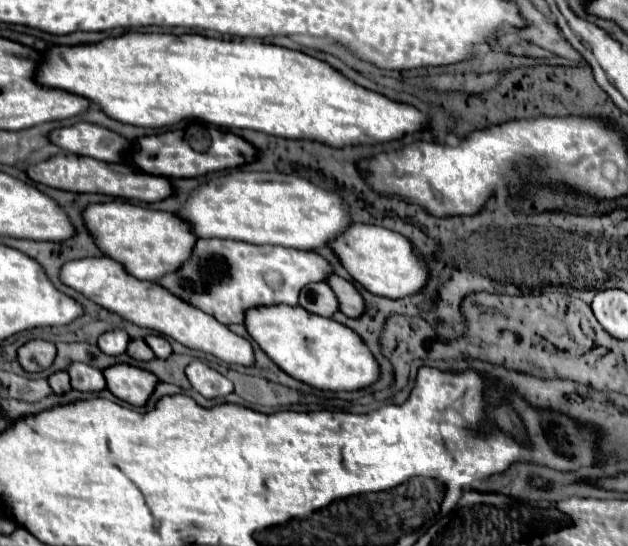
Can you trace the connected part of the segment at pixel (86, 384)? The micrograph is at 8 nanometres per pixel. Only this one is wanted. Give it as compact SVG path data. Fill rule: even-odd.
M72 363L68 373L70 373L70 379L72 379L72 387L76 391L94 393L94 391L106 389L106 379L104 379L102 371L96 369L96 367L90 367L86 363Z

